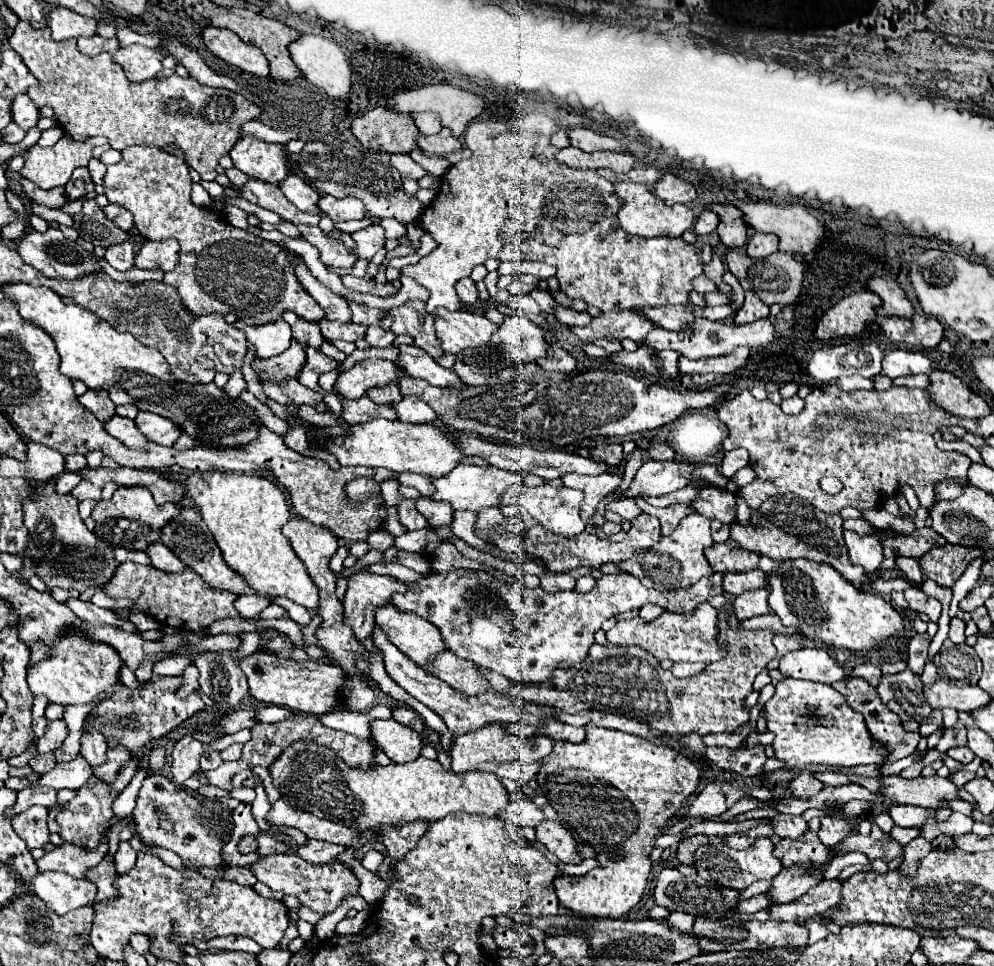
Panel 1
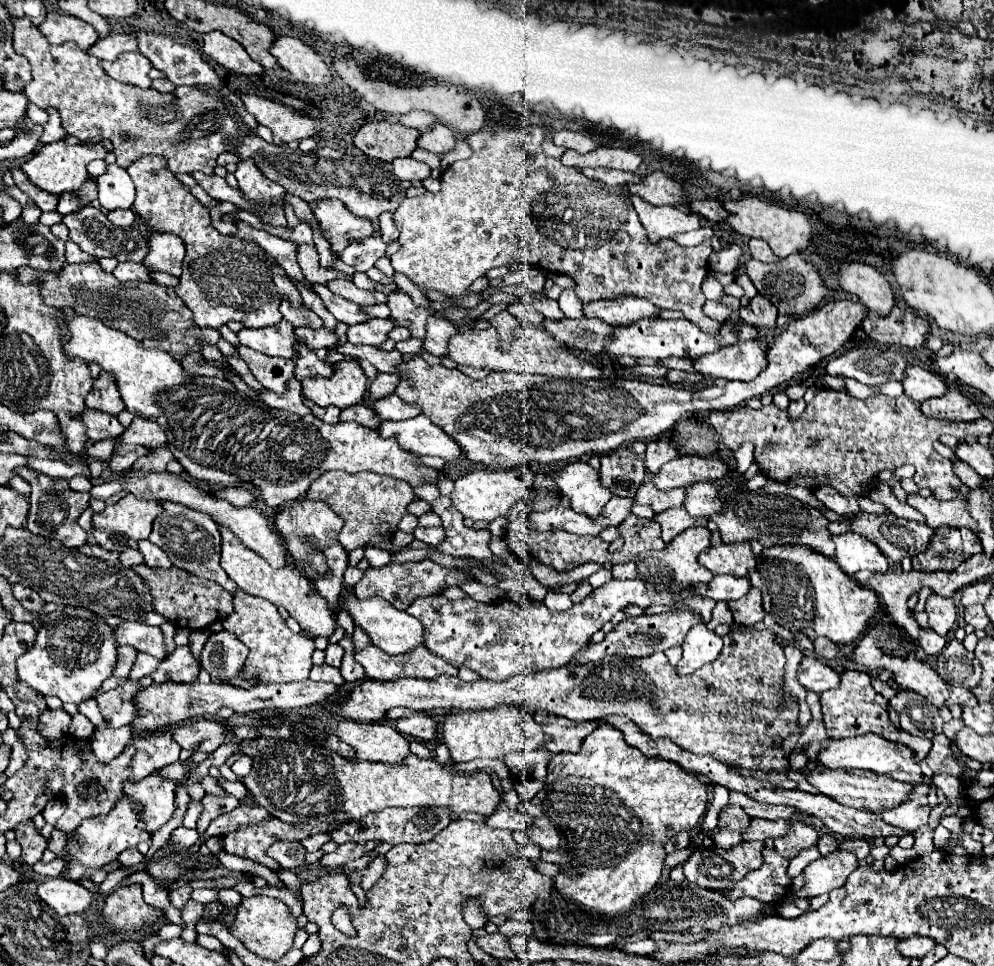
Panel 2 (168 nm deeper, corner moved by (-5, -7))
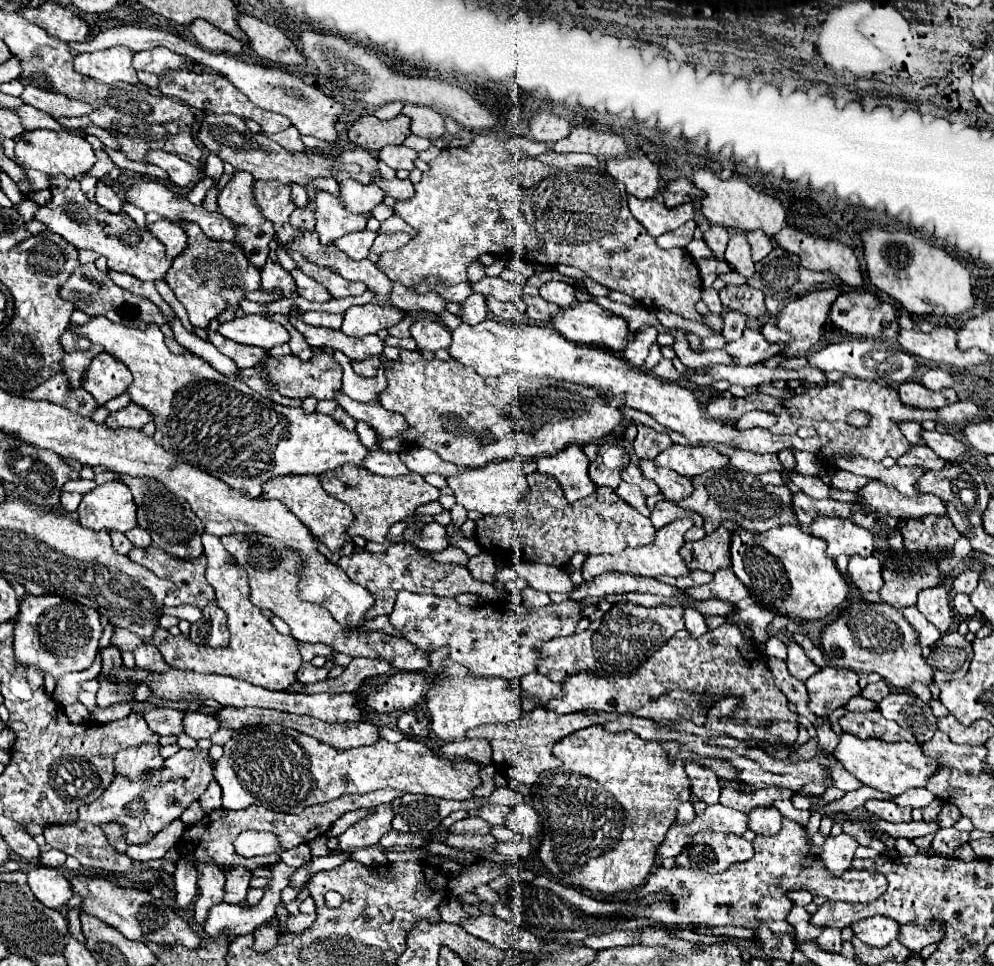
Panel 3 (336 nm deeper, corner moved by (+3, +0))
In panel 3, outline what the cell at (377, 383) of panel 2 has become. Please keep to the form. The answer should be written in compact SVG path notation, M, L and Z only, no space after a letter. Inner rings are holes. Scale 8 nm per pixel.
M368 357L364 361L352 361L352 369L362 377L374 377L380 365L380 357Z

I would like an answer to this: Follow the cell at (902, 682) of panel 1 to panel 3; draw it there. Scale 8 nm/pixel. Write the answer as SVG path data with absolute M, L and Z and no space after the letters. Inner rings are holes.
M890 693L878 703L880 713L886 719L896 721L902 729L910 731L918 743L926 743L936 733L936 717L928 703L920 701L912 693Z

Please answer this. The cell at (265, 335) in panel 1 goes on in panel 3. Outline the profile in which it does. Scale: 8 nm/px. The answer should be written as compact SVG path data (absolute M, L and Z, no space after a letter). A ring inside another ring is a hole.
M244 315L236 317L232 321L226 321L218 327L218 333L224 335L226 339L232 339L242 345L254 345L260 349L272 349L274 345L288 343L288 331L266 319L264 315Z

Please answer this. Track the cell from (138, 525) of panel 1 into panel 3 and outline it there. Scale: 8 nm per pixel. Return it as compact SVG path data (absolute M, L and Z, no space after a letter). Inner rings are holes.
M108 481L88 491L76 513L80 525L94 531L116 529L126 533L136 527L136 505L132 493L120 481Z

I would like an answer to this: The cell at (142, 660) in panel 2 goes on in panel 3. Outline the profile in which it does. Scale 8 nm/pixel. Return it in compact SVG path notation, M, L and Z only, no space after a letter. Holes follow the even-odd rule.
M112 627L112 629L114 629L114 633L112 633L110 643L114 643L114 645L120 647L120 649L130 649L130 651L134 651L136 645L142 643L136 635L132 635L132 633L126 631L126 629L118 629L118 627Z

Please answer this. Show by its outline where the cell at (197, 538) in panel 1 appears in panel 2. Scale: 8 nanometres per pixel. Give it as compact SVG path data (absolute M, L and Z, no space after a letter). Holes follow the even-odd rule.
M168 502L162 506L164 512L154 520L154 528L148 540L160 546L176 568L182 568L198 578L212 580L220 584L224 590L228 590L230 594L236 594L236 584L232 584L228 574L220 568L220 530L218 524L212 520L212 516L186 508L176 502Z

